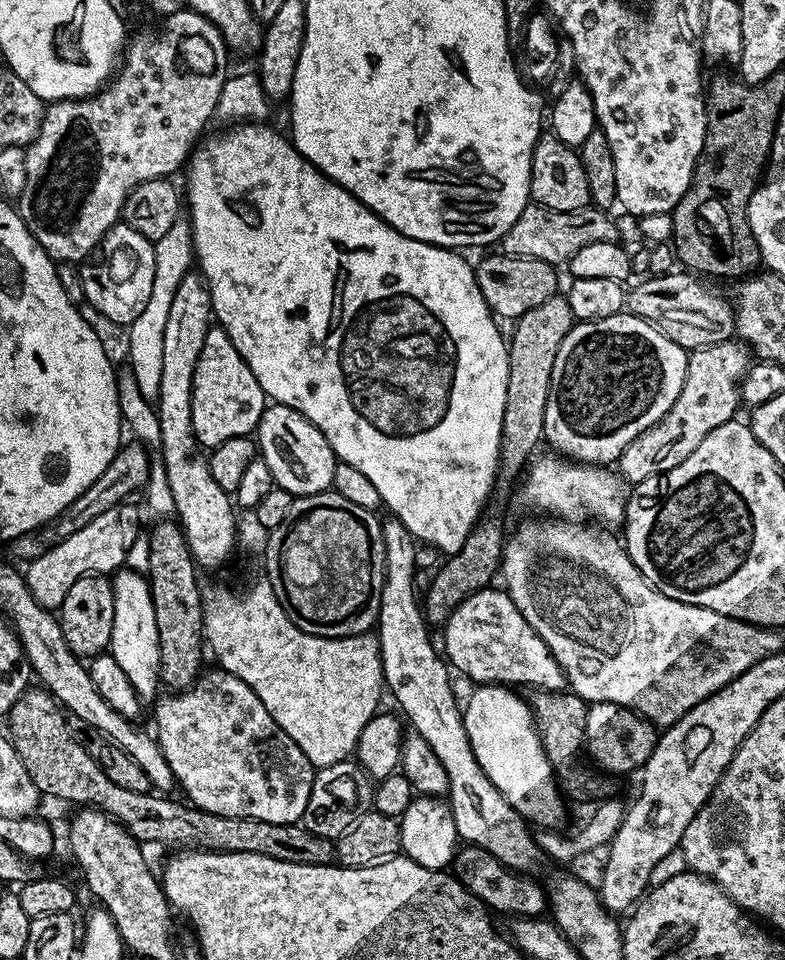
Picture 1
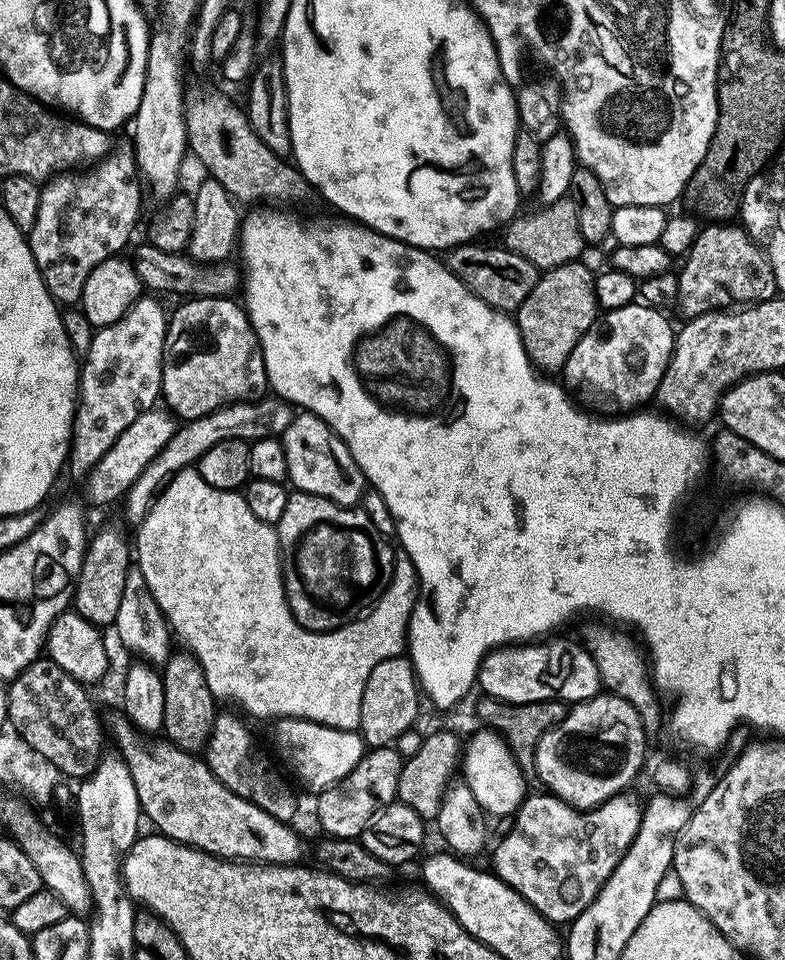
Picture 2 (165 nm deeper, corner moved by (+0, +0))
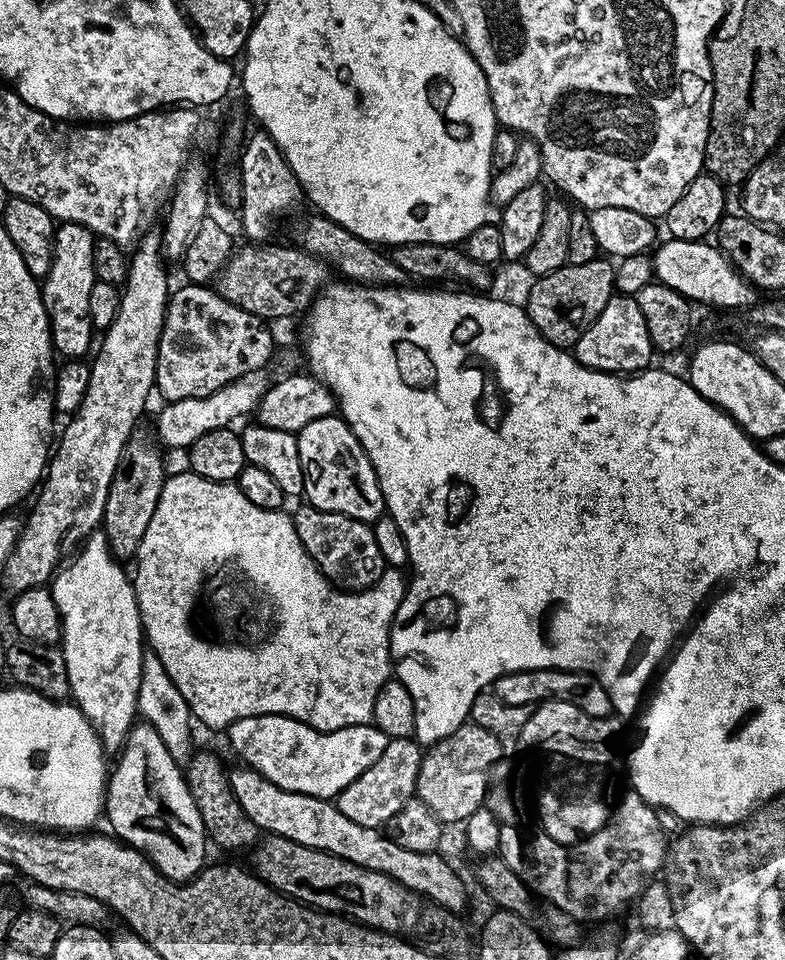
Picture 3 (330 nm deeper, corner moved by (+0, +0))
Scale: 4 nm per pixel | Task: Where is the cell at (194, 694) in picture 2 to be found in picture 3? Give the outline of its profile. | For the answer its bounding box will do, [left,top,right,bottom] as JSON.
[186,751,258,852]

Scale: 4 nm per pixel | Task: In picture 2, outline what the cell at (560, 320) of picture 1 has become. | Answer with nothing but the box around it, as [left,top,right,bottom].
[514,260,598,374]

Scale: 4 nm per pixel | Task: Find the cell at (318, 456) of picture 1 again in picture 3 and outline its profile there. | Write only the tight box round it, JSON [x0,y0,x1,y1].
[296,414,385,522]

